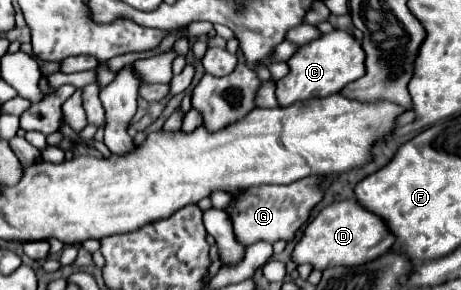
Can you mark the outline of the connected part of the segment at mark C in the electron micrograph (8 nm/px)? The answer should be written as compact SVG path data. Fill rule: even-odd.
M335 30L331 34L323 34L319 40L301 46L287 64L291 72L277 82L277 100L281 106L291 106L295 102L325 98L341 92L349 82L365 74L365 52L351 34Z

